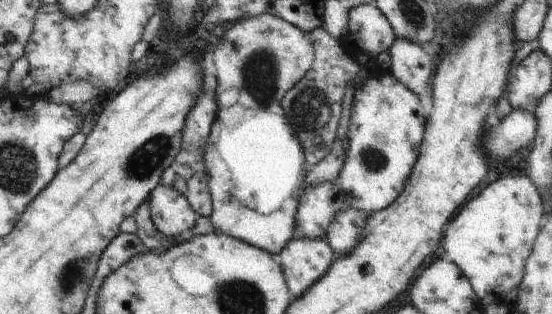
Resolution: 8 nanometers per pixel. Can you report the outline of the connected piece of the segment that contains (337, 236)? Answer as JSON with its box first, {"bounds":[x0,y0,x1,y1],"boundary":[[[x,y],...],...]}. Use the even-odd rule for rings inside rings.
{"bounds":[326,207,369,256],"boundary":[[[352,207],[338,210],[327,230],[326,241],[330,248],[342,256],[346,256],[346,252],[352,252],[354,244],[358,244],[362,232],[366,230],[368,216],[369,213]]]}

